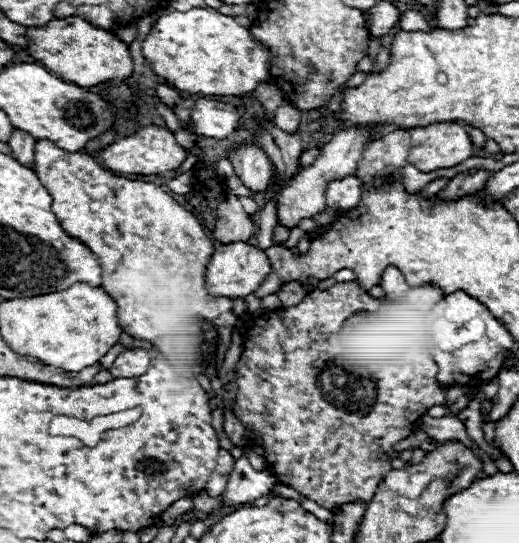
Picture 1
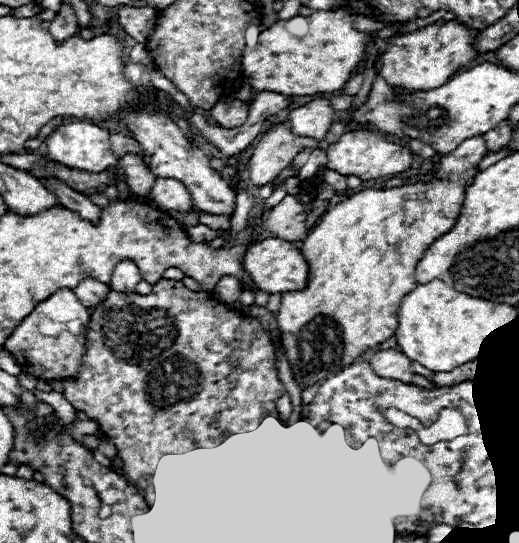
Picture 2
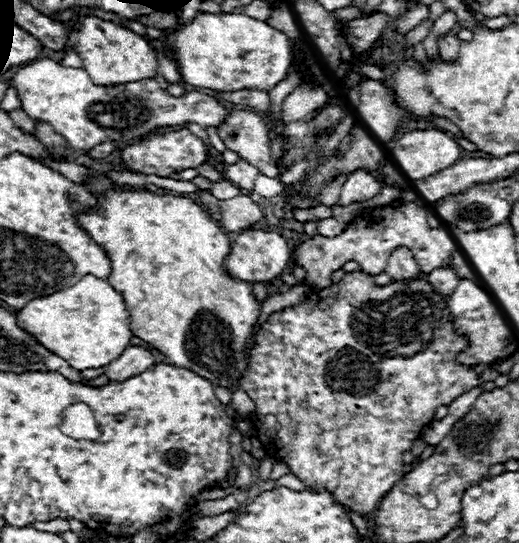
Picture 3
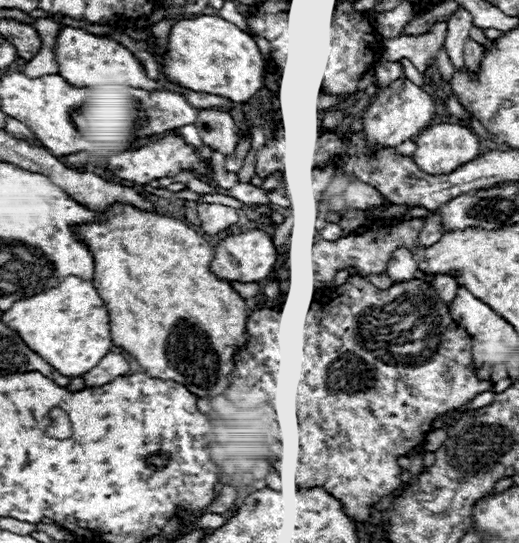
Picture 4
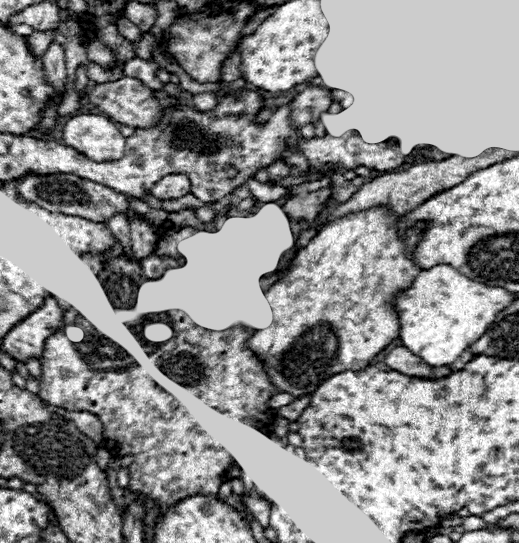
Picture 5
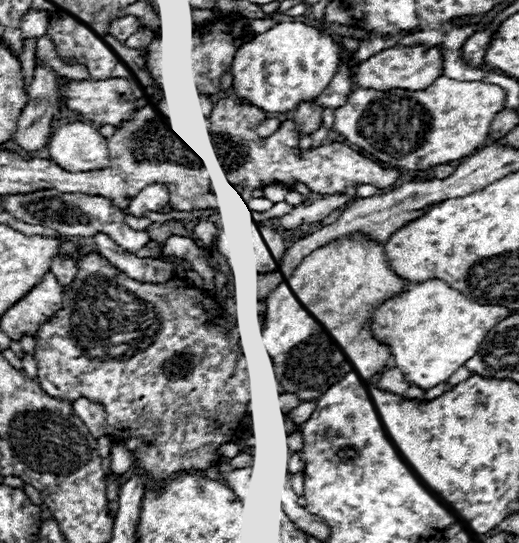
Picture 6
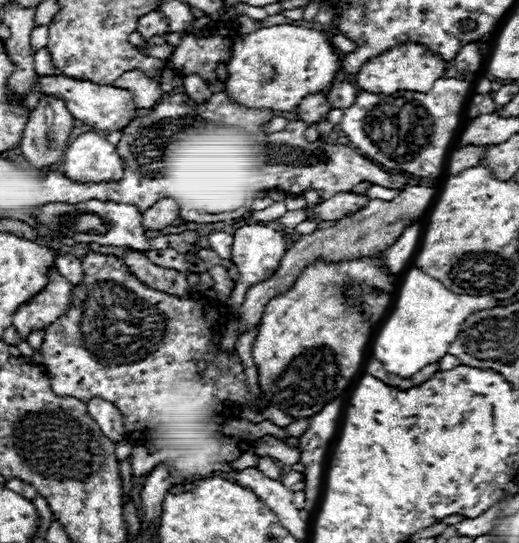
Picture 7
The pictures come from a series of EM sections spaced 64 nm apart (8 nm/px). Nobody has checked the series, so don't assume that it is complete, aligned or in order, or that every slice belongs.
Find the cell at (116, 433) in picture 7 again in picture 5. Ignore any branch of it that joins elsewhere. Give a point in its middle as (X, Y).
(89, 425)

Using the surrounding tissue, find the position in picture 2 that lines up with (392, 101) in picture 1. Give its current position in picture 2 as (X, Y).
(126, 101)

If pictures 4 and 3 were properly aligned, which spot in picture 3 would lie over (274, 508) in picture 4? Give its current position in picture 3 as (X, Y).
(288, 503)

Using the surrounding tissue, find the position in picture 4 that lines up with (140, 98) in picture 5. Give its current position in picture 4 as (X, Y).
(396, 106)

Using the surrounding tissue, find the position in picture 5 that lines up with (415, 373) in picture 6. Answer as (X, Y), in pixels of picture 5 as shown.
(423, 353)

